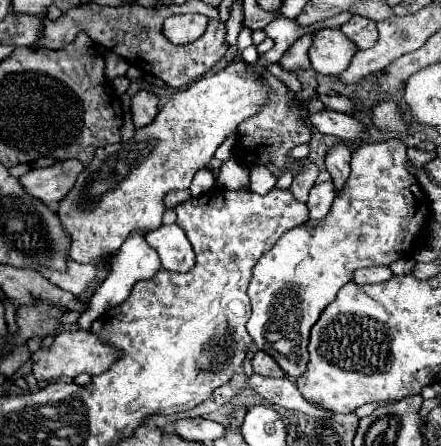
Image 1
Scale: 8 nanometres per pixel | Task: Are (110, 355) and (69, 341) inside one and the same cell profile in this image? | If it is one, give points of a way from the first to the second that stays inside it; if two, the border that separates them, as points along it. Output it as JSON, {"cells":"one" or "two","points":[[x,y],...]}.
{"cells":"one","points":[[88,346]]}

